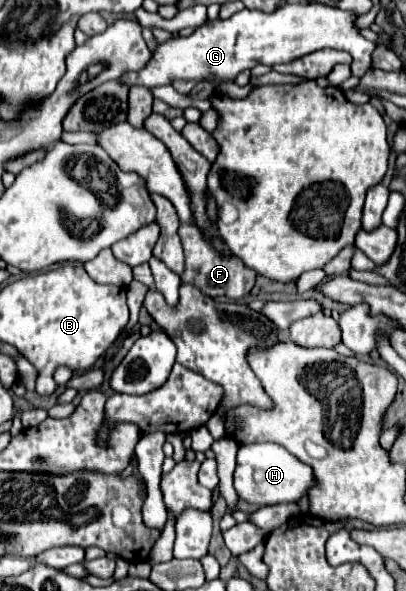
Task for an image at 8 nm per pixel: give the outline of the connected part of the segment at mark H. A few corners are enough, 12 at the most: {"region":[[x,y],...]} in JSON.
{"region":[[241,444],[233,486],[249,504],[299,502],[313,468],[279,444]]}

